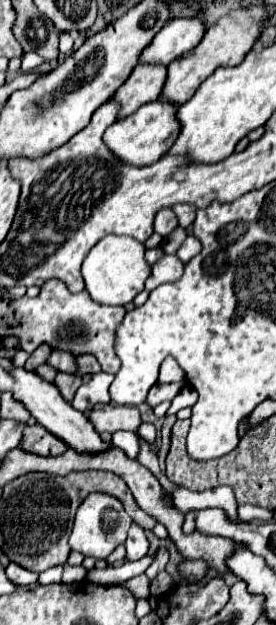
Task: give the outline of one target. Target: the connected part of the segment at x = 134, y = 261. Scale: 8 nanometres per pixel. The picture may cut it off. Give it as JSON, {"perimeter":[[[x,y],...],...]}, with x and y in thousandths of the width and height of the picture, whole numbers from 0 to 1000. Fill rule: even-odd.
{"perimeter":[[[384,378],[370,381],[297,419],[297,442],[333,480],[362,486],[464,486],[522,464],[522,451],[543,442],[543,426],[522,416],[522,390],[471,378]]]}

